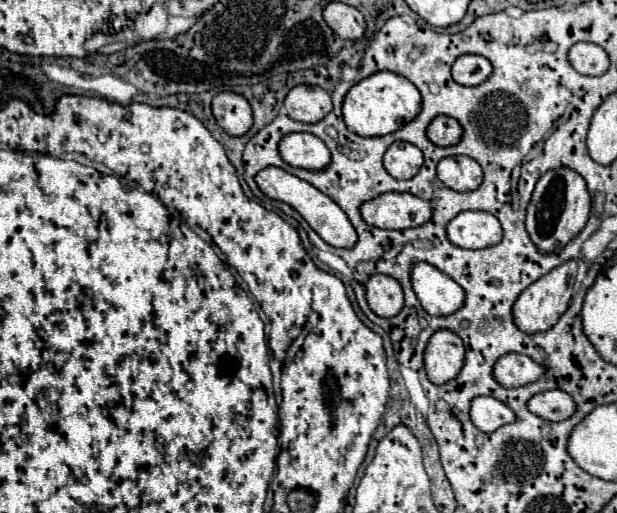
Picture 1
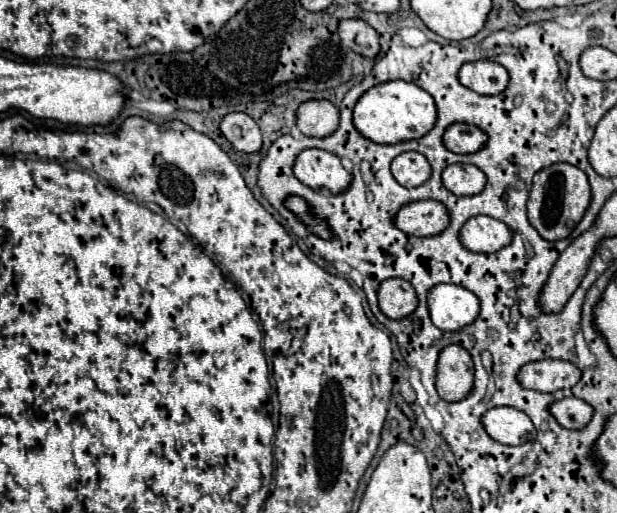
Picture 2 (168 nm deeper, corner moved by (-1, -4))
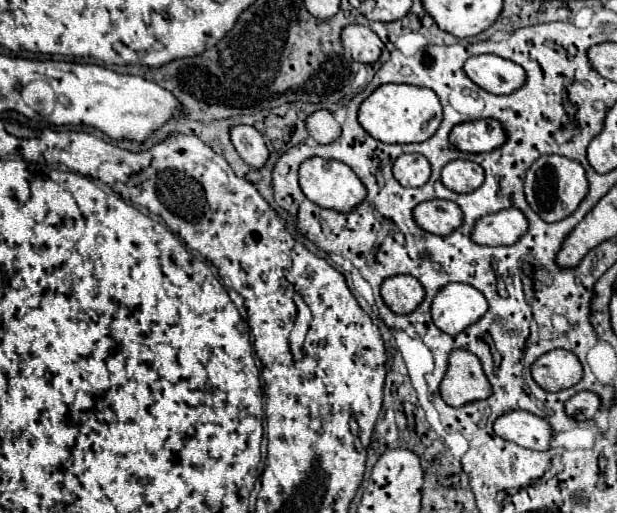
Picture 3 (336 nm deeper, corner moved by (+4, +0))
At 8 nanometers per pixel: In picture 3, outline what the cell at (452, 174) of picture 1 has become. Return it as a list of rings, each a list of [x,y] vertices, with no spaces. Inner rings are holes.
[[[451,161],[441,171],[443,185],[455,193],[471,193],[481,187],[483,179],[483,167],[473,161]]]

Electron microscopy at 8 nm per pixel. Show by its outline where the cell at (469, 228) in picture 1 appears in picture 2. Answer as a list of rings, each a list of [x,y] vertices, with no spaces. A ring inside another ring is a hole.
[[[476,215],[460,229],[460,243],[474,253],[494,253],[512,241],[512,231],[498,219]]]

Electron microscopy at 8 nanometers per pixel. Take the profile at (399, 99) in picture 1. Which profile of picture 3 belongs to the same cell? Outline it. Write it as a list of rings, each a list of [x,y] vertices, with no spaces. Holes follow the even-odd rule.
[[[381,85],[363,101],[359,109],[361,127],[383,143],[423,143],[439,129],[441,119],[443,109],[439,97],[431,89],[413,85]]]

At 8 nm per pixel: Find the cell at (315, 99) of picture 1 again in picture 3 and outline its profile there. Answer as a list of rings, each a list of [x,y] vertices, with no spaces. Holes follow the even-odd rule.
[[[325,109],[315,111],[315,113],[309,115],[307,129],[309,129],[309,135],[321,145],[337,141],[339,133],[341,133],[341,125],[337,125],[335,117],[329,111],[325,111]]]

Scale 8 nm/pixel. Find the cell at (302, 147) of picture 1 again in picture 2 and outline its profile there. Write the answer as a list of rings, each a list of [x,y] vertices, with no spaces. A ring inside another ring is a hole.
[[[304,149],[294,161],[294,175],[312,189],[328,189],[340,193],[350,183],[350,173],[342,167],[334,153],[324,149]]]

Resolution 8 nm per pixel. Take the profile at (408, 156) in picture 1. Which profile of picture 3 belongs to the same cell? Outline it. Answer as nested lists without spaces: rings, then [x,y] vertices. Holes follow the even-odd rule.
[[[405,153],[393,163],[393,175],[403,187],[421,187],[431,177],[431,165],[419,153]]]

